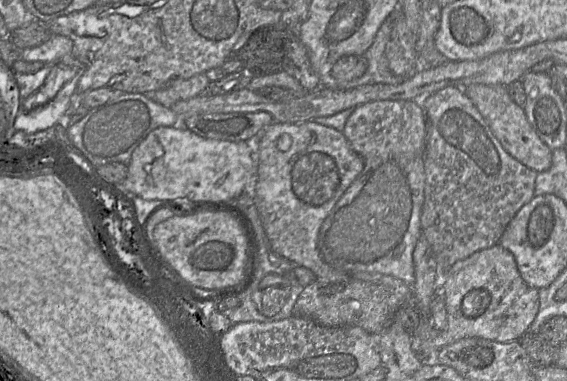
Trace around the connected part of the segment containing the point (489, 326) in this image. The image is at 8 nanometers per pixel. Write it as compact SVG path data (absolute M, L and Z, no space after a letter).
M502 245L479 250L469 257L455 262L446 272L441 274L440 290L445 300L447 324L444 330L437 331L429 315L421 328L413 334L415 349L422 360L435 360L434 356L444 346L470 337L480 337L497 342L520 341L529 330L539 310L539 289L529 286L518 270L514 255Z

